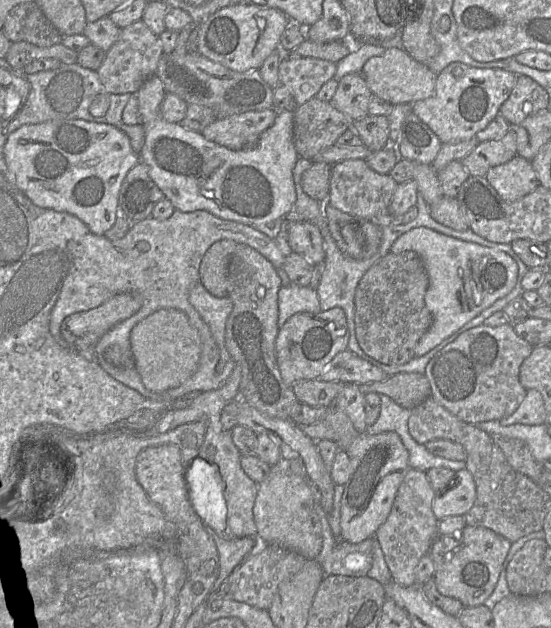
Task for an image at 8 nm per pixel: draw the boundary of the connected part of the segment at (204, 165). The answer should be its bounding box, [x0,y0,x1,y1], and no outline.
[137,75,299,239]

